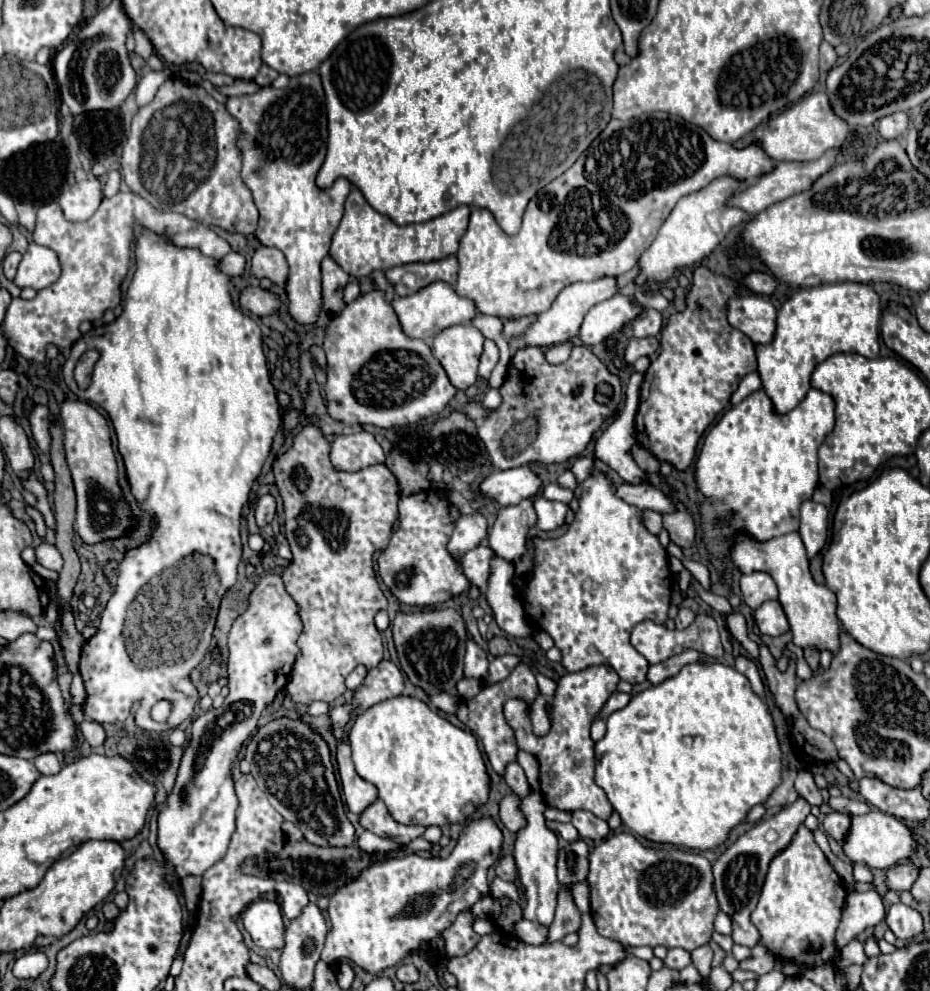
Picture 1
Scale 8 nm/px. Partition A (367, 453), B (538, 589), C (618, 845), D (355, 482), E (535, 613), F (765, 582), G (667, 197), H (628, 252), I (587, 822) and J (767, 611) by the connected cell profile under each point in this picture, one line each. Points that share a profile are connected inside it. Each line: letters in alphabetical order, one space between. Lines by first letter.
A
B E
C
D
F
G H
I
J

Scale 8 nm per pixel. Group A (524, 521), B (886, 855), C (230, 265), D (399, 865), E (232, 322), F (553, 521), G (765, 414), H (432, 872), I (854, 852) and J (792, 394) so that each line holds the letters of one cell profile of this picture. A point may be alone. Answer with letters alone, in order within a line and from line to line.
A
B I
C
D H
E
F
G
J

